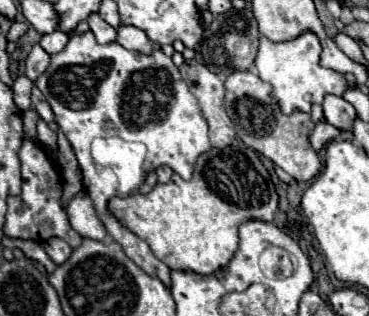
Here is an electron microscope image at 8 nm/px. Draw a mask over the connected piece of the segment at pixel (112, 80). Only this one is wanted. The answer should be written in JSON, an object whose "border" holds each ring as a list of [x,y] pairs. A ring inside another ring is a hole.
{"border":[[[92,32],[70,36],[66,48],[50,58],[48,70],[34,84],[46,96],[56,114],[56,122],[76,152],[84,188],[92,198],[100,220],[130,260],[144,272],[156,272],[156,276],[170,286],[170,268],[152,254],[144,240],[124,228],[118,218],[112,218],[108,202],[112,196],[118,196],[116,179],[123,181],[124,177],[116,176],[108,166],[100,166],[100,162],[92,158],[92,142],[96,142],[96,138],[112,136],[124,142],[142,143],[147,149],[145,173],[156,170],[156,166],[166,165],[188,180],[192,178],[196,158],[210,150],[208,124],[194,94],[188,90],[172,58],[162,50],[140,54],[122,48],[118,42],[98,44]],[[174,158],[178,162],[174,162]]]}

